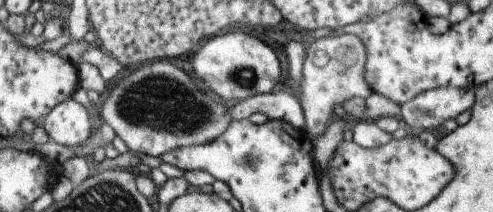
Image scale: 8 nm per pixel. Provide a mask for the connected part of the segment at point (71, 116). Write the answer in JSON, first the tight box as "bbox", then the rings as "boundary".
{"bbox":[41,98,91,147],"boundary":[[[72,98],[52,107],[41,124],[48,138],[64,147],[82,145],[91,131],[86,109]]]}

